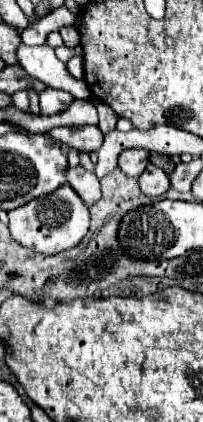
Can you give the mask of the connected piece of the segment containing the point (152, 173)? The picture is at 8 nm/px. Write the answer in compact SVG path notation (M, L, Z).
M148 164L144 174L140 176L140 190L146 194L146 196L154 196L154 198L160 198L164 192L170 190L170 178L168 174L154 166L154 164Z

